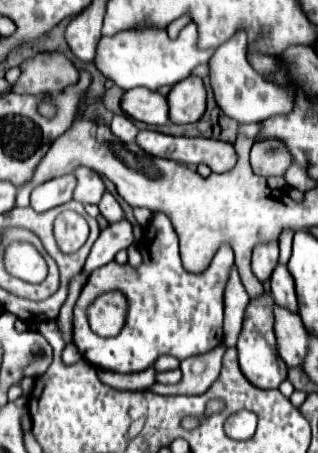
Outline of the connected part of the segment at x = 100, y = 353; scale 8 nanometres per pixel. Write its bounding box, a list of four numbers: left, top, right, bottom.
[73,214,233,374]

